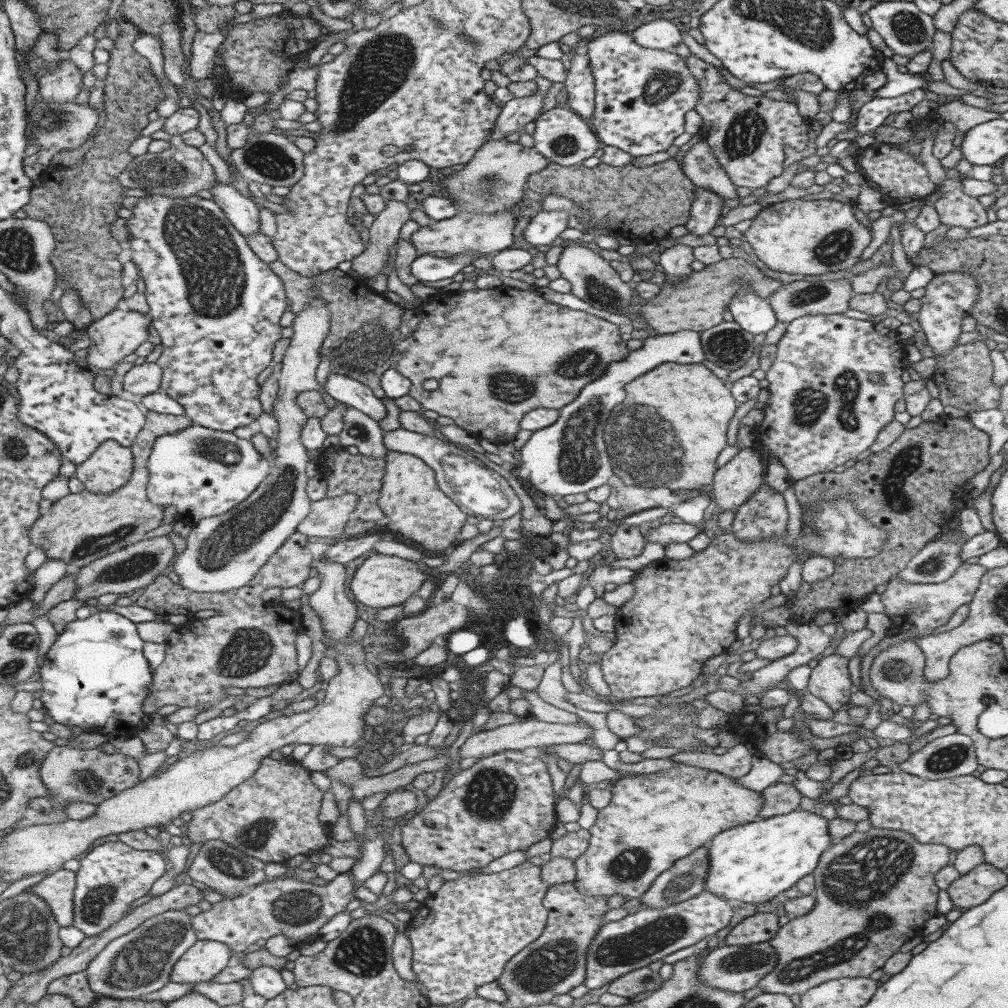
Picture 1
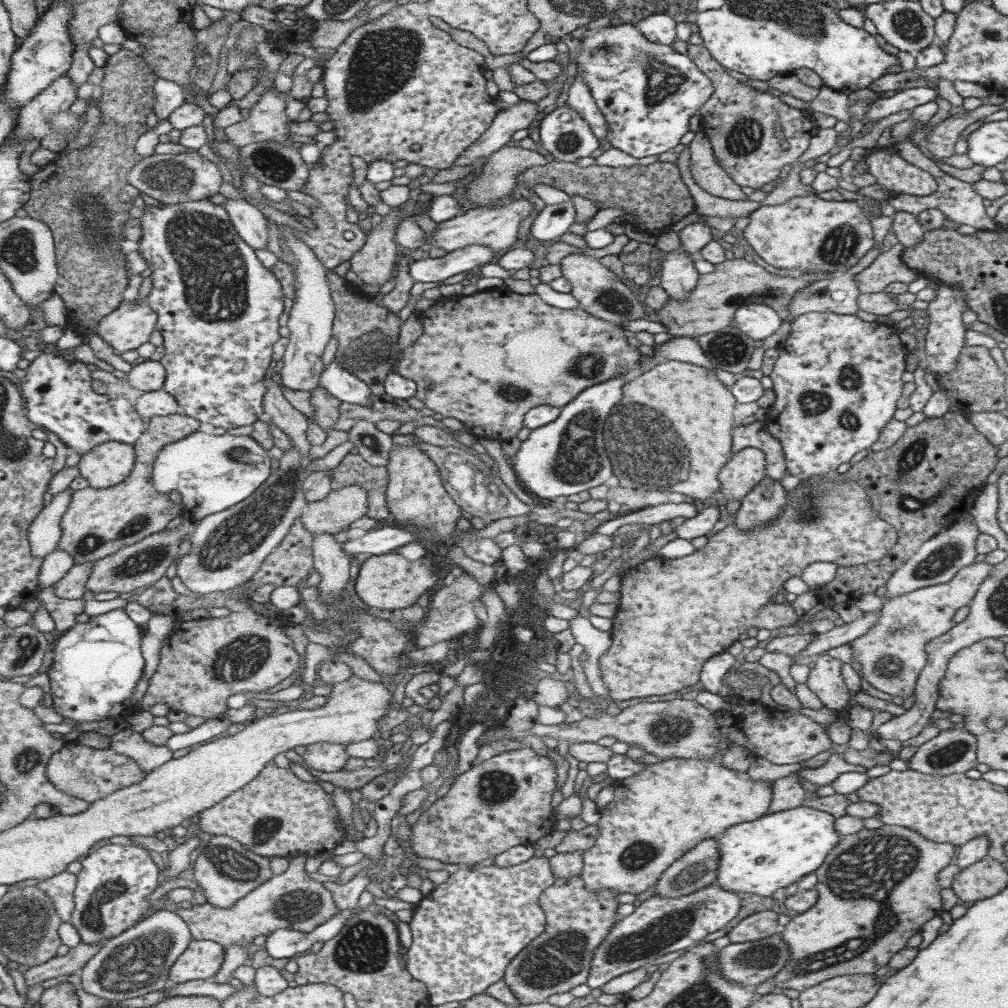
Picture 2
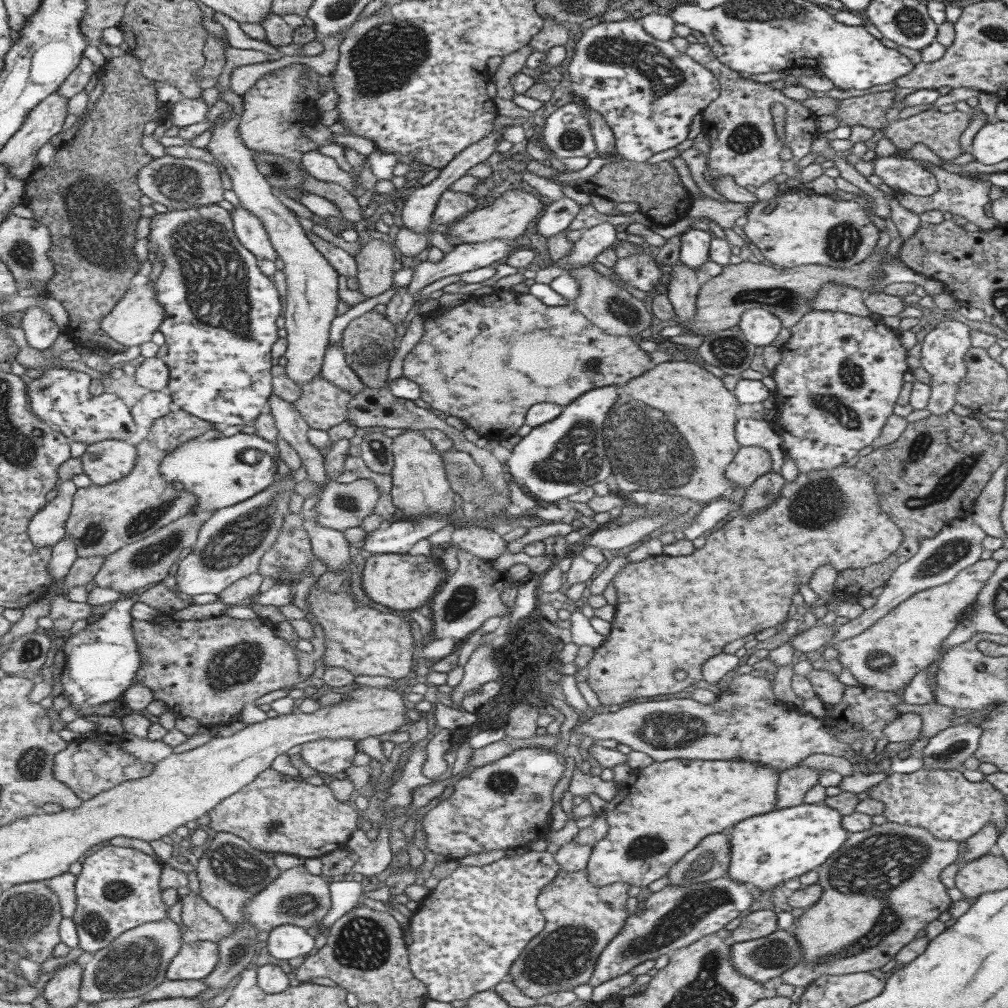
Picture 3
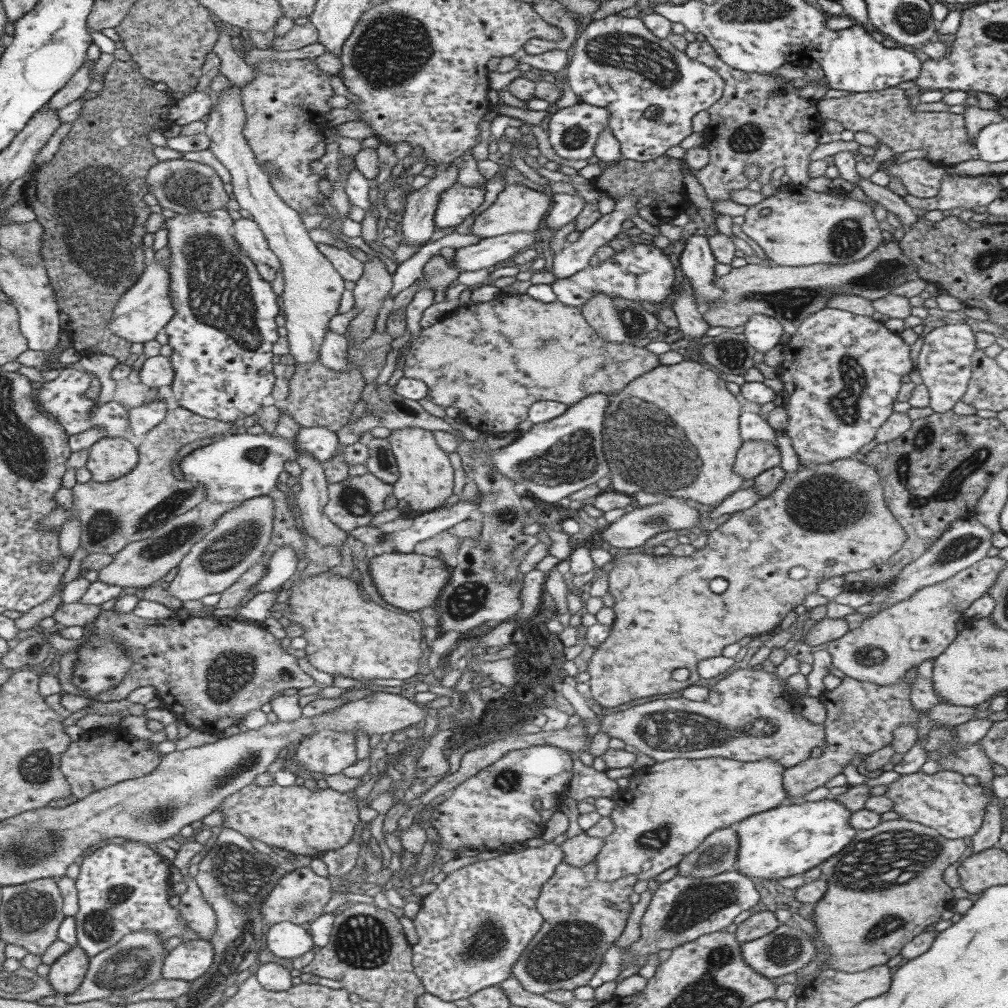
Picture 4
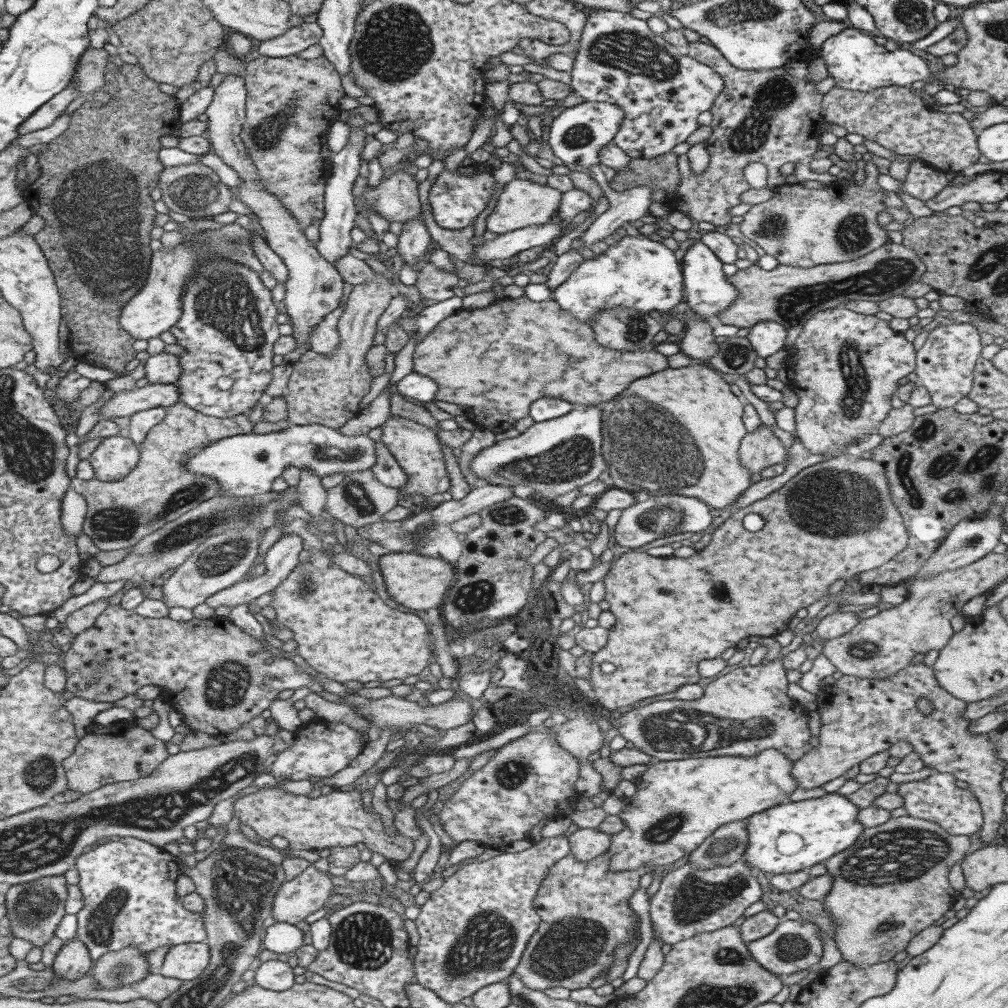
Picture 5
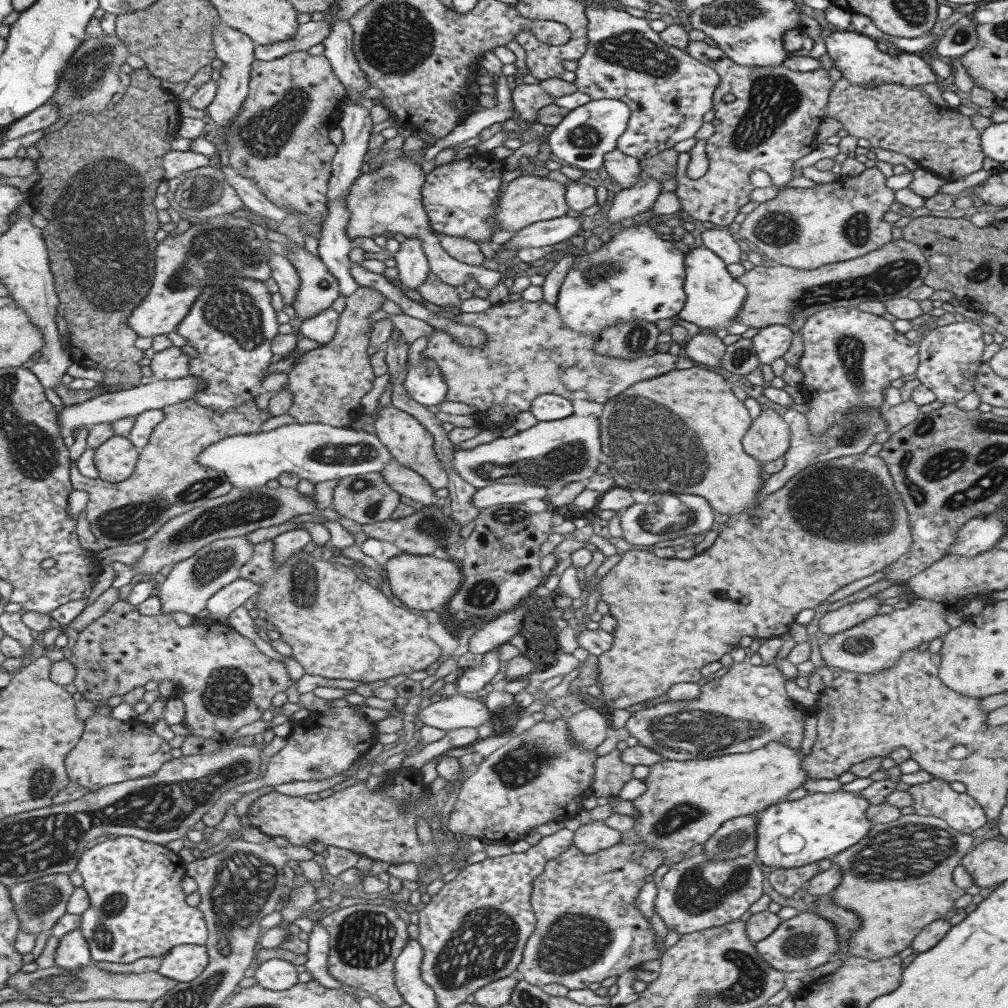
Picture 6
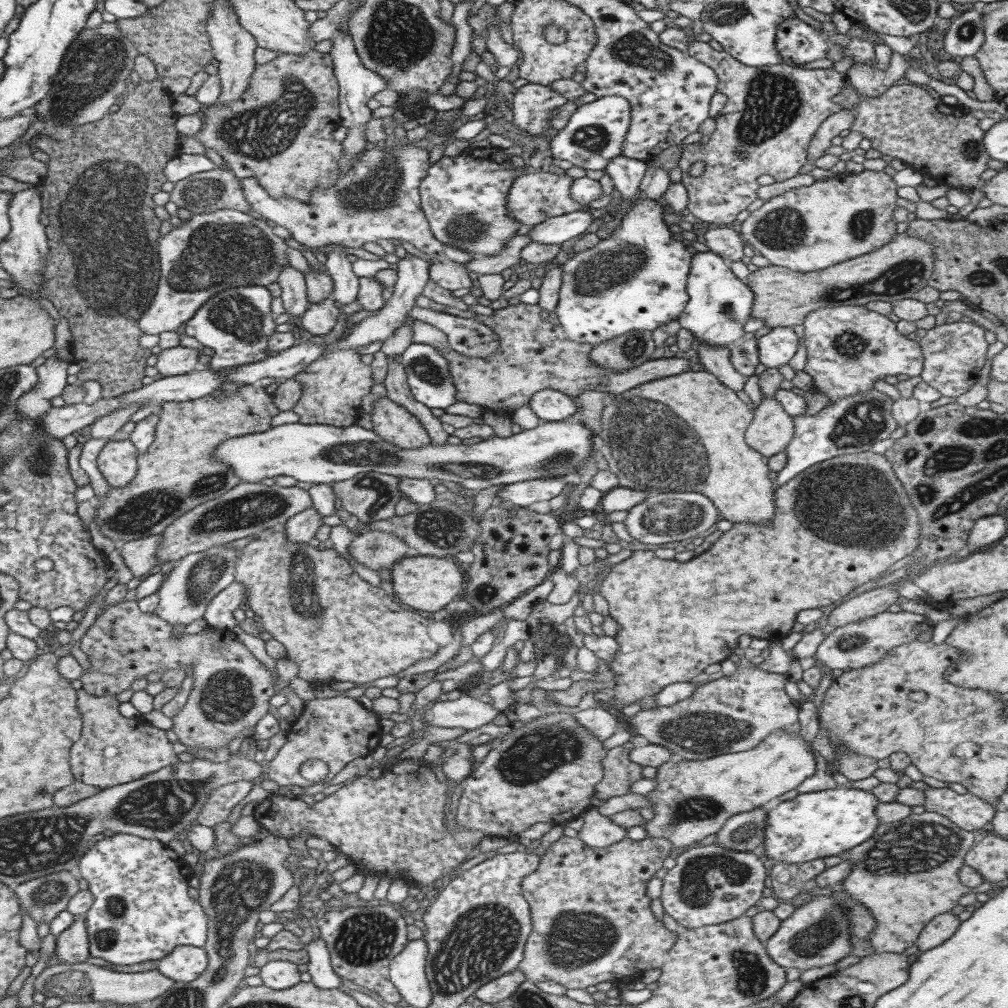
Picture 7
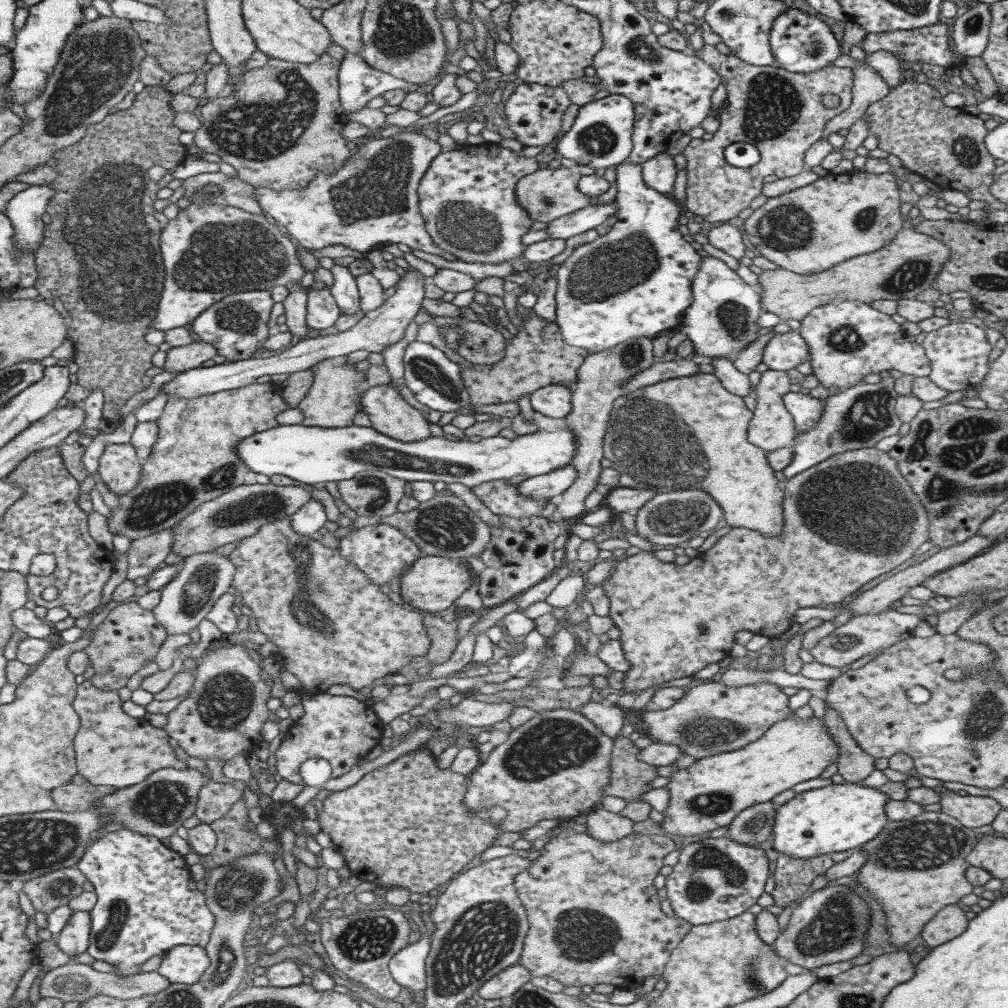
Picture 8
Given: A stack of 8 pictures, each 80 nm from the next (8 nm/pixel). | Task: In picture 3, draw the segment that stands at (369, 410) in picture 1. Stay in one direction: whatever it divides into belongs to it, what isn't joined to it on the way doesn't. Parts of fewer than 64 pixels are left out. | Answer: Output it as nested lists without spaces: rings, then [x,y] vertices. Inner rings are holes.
[[[329,342],[320,368],[320,376],[337,388],[348,390],[351,397],[364,388],[357,375],[348,367],[340,342]]]

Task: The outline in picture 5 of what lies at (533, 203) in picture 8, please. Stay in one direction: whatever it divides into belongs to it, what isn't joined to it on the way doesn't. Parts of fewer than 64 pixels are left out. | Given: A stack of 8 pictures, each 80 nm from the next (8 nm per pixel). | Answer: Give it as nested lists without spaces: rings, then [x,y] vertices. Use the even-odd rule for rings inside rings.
[[[512,179],[501,190],[489,216],[485,218],[485,230],[493,234],[505,234],[525,226],[535,226],[553,220],[559,210],[560,192],[547,185],[539,185],[524,179]]]

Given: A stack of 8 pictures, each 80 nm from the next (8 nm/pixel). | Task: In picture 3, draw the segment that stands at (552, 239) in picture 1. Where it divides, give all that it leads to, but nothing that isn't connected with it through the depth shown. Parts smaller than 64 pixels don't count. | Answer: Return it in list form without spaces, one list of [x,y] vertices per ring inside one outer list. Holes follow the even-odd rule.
[[[567,197],[550,201],[549,206],[542,210],[533,227],[537,234],[547,239],[549,236],[559,234],[562,230],[567,229],[579,210],[578,204]]]

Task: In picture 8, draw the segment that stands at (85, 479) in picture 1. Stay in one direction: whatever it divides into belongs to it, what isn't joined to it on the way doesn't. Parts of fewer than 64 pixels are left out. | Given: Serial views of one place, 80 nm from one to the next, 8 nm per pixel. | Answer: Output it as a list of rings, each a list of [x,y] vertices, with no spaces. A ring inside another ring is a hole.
[[[111,443],[101,458],[98,472],[107,488],[120,497],[131,494],[140,485],[142,466],[135,446]]]

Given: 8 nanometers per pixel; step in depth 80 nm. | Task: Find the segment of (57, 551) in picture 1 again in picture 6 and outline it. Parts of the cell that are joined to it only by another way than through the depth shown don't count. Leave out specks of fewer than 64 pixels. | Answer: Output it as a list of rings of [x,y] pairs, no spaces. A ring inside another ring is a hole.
[[[192,399],[165,406],[162,409],[163,419],[153,428],[146,446],[140,450],[136,473],[128,481],[115,484],[85,477],[73,462],[73,487],[91,495],[86,516],[90,531],[100,547],[114,548],[141,543],[167,520],[232,490],[233,485],[225,480],[223,474],[201,466],[198,461],[207,446],[223,438],[262,430],[263,422],[271,416],[267,408],[257,410],[253,400],[223,412],[205,409]]]

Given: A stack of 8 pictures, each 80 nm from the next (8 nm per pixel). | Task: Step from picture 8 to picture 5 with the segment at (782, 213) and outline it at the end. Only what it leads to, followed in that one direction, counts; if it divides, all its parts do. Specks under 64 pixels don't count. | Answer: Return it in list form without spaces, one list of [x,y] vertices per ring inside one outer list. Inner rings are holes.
[[[871,160],[862,163],[861,169],[865,172],[865,180],[858,186],[853,181],[837,179],[821,189],[807,189],[801,184],[774,187],[769,200],[751,205],[751,209],[742,216],[743,221],[738,224],[741,234],[753,240],[765,254],[773,256],[779,265],[797,268],[847,262],[879,248],[888,239],[887,231],[876,220],[877,215],[885,210],[885,204],[882,203],[883,190],[877,186],[876,176],[879,173]]]

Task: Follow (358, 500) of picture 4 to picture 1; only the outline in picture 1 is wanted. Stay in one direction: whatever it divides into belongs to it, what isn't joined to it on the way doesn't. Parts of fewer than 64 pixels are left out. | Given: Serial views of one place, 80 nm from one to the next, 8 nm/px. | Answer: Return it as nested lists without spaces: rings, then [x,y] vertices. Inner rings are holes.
[[[351,493],[310,501],[309,514],[297,525],[296,531],[327,542],[341,538],[343,526],[356,504],[357,495]]]

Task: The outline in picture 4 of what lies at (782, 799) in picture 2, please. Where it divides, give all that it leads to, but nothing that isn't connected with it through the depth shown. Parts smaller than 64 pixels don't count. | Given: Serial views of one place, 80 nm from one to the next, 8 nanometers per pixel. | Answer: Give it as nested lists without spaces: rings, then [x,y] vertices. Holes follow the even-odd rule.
[[[905,675],[893,685],[879,686],[845,676],[831,692],[822,692],[818,700],[826,710],[824,748],[821,748],[819,757],[807,757],[782,772],[782,787],[786,792],[784,803],[798,802],[803,794],[817,786],[824,786],[832,776],[841,773],[841,767],[849,763],[855,754],[865,758],[885,744],[889,745],[893,729],[899,725],[910,724],[917,728],[919,713],[909,701],[910,687],[914,681],[905,682],[903,678]]]

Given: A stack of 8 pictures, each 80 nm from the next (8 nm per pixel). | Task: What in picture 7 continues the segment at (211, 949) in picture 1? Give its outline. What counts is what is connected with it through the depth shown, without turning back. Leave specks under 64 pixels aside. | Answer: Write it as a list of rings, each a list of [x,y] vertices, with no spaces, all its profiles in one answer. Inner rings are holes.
[[[181,945],[157,960],[156,970],[174,982],[191,982],[204,973],[207,962],[202,947]]]

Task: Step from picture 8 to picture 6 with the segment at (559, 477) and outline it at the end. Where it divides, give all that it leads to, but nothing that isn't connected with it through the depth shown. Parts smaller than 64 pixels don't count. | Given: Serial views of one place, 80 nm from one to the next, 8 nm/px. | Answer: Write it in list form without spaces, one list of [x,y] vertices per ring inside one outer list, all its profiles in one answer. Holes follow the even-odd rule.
[[[494,483],[491,486],[477,489],[471,496],[471,504],[481,510],[489,506],[521,507],[528,499],[547,501],[549,491],[543,486],[527,483]]]

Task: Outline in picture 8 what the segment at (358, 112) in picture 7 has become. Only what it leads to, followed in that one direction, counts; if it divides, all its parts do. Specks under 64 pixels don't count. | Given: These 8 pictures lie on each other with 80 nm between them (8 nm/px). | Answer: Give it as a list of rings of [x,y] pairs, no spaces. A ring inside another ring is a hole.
[[[349,51],[343,52],[340,62],[338,97],[342,113],[347,116],[363,108],[371,98],[387,90],[400,88],[404,92],[415,92],[418,85],[404,82],[368,66],[359,55]]]

